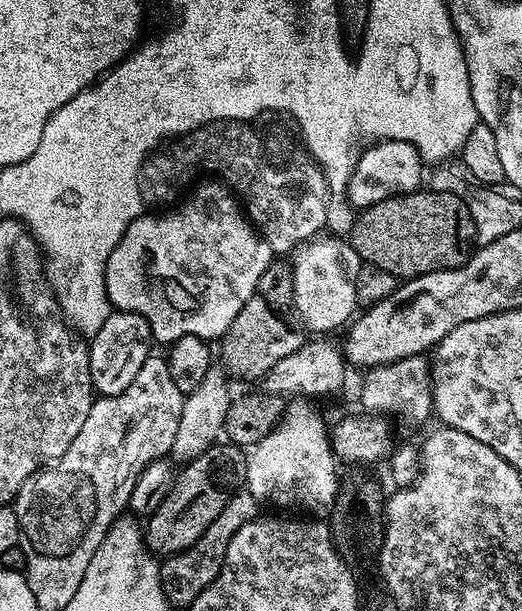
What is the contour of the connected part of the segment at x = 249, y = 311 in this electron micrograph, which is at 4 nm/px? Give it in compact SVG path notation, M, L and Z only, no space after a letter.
M263 294L252 296L249 302L233 318L229 330L221 338L223 344L223 360L227 363L226 371L240 376L243 380L262 381L287 356L293 355L305 343L304 337L299 337L295 328L290 328L281 317L275 313L275 308L263 297Z

